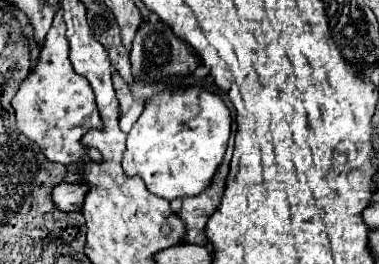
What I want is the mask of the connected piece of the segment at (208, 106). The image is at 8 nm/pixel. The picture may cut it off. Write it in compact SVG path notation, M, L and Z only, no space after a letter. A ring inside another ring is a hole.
M199 85L157 93L145 103L141 117L127 135L127 149L121 161L123 171L127 175L139 175L151 193L167 201L177 197L183 199L183 197L199 195L203 189L209 187L211 177L215 175L225 155L229 133L231 133L231 111L217 93L211 93Z

